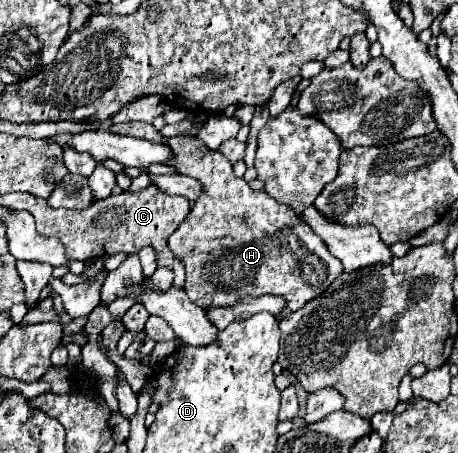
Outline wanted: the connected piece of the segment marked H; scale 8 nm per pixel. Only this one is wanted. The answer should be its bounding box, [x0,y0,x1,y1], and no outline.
[164,135,344,322]

